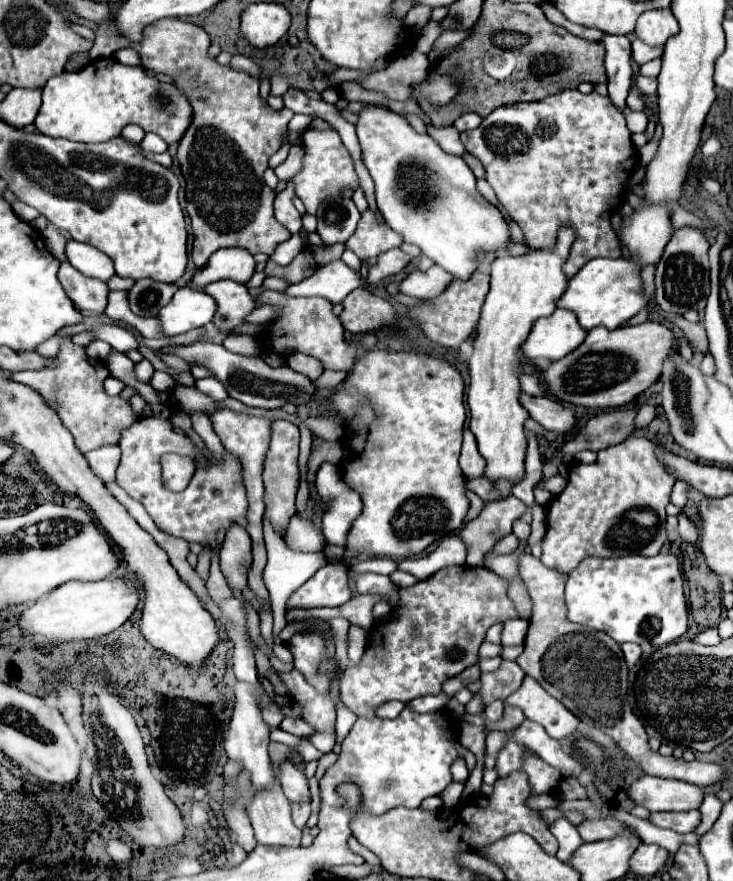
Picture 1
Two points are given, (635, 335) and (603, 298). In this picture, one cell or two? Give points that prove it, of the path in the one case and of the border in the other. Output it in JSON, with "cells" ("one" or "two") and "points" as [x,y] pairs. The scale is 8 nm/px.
{"cells":"two","points":[[588,331],[592,330],[592,328],[597,327],[606,327],[610,330],[613,330],[616,328],[621,328],[623,325],[627,325]]}

